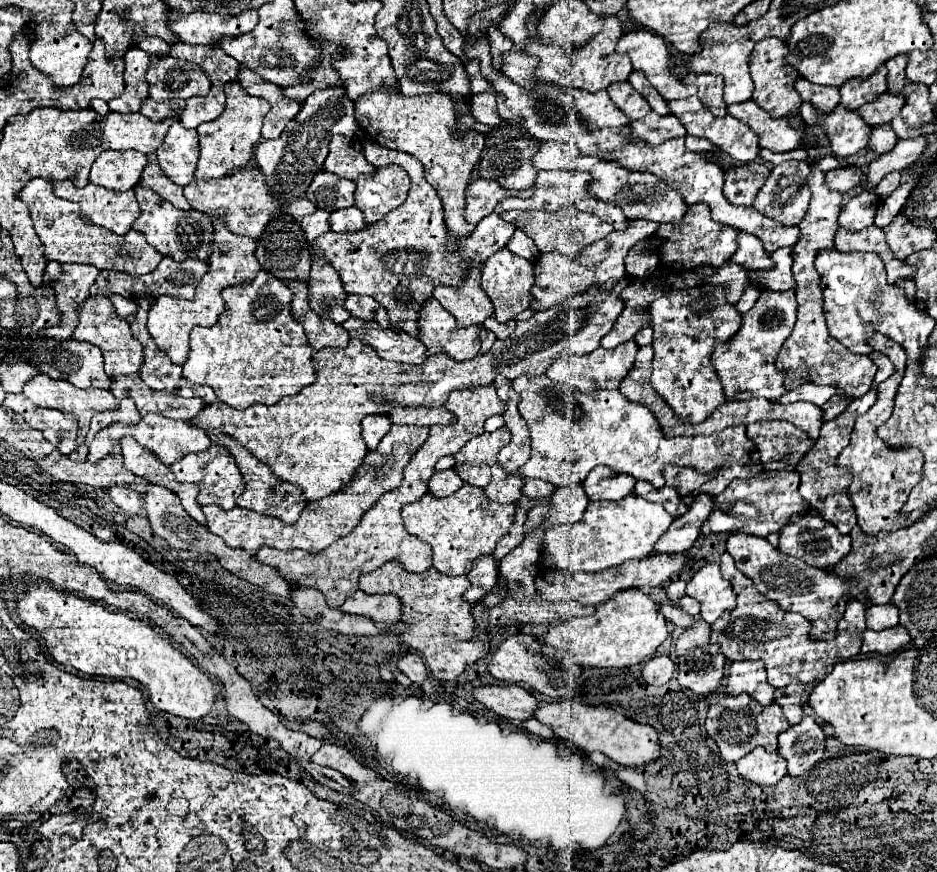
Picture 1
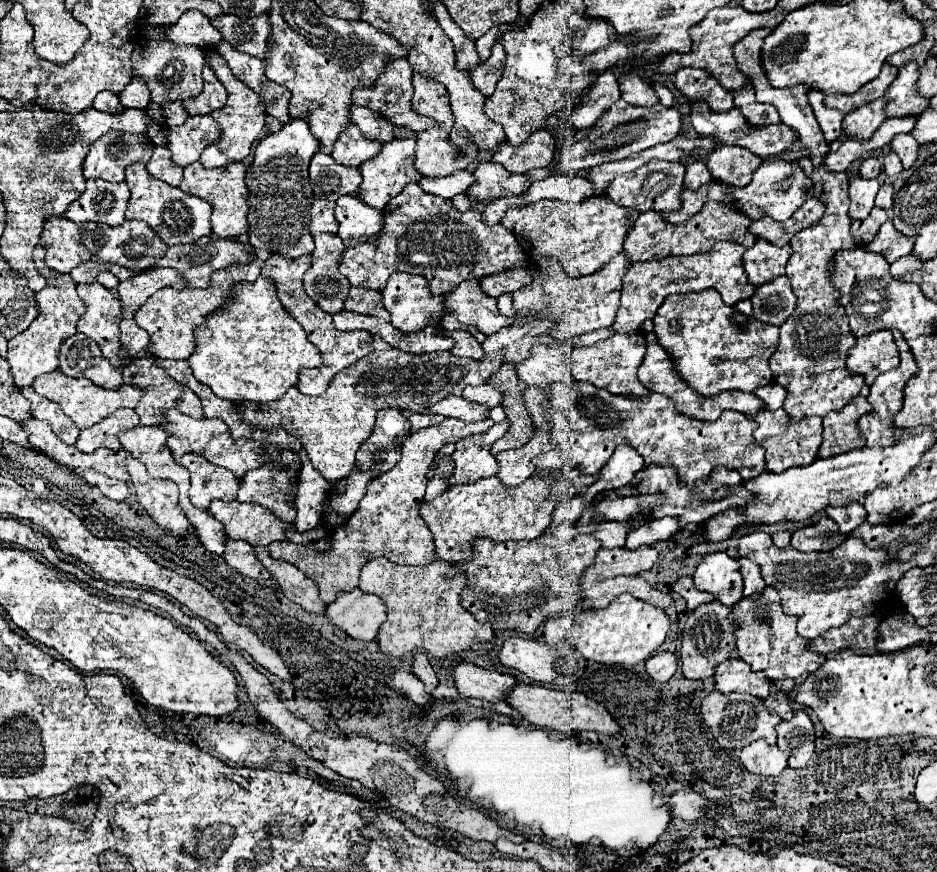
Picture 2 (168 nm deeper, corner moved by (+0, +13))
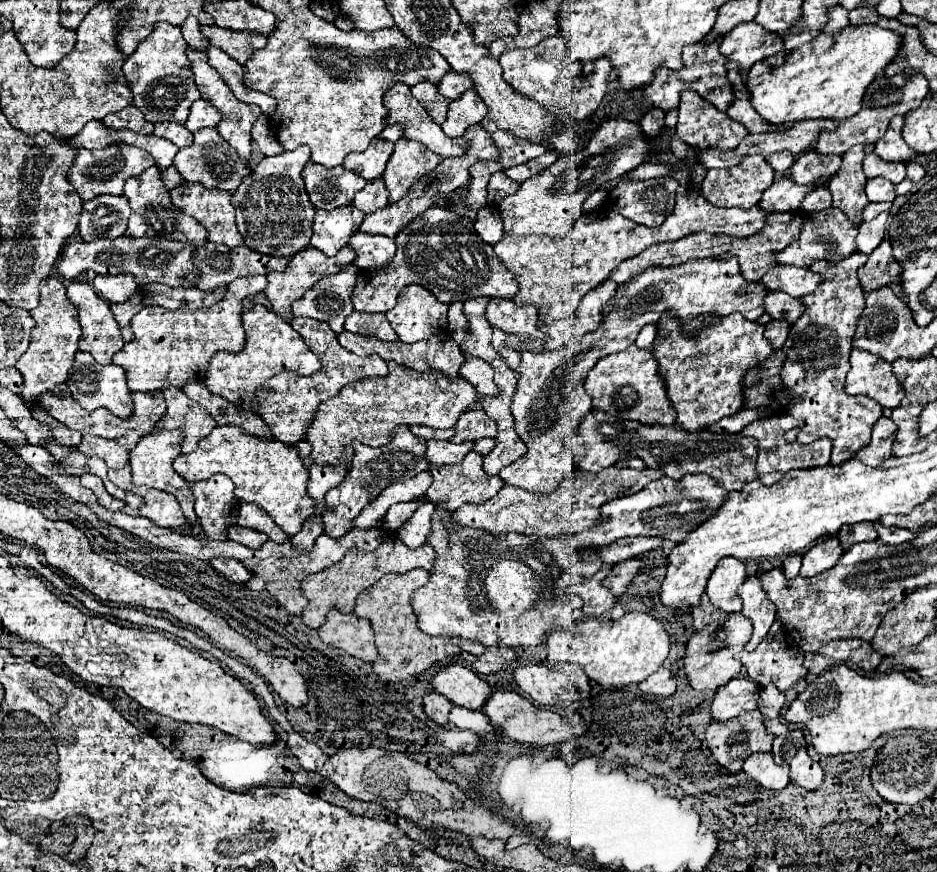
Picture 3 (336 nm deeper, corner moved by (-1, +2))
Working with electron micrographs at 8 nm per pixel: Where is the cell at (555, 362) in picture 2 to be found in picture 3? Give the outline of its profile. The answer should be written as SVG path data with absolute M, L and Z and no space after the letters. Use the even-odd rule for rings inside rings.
M708 257L676 267L654 267L618 287L616 297L604 305L604 325L588 333L582 343L550 353L522 351L522 363L516 369L520 379L512 397L512 415L516 419L516 433L526 443L528 453L498 473L502 481L534 493L552 493L566 473L574 473L574 461L564 441L578 431L582 415L592 409L592 399L584 391L586 373L600 357L628 349L644 325L658 325L664 313L680 319L692 319L700 313L722 317L742 313L750 315L750 321L756 321L764 313L764 297L764 285L746 281L740 275L736 259Z

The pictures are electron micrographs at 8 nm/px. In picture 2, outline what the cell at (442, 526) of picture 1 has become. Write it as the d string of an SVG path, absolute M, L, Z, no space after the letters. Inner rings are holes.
M557 470L551 476L531 476L519 486L505 486L497 476L481 478L473 484L459 484L443 492L431 502L421 502L419 514L433 532L437 556L447 562L461 562L471 558L471 546L477 538L491 540L531 540L539 538L553 520L553 510L569 496L551 498L551 488L559 480L569 480L577 488L589 488L597 482L597 474L583 474L579 470Z

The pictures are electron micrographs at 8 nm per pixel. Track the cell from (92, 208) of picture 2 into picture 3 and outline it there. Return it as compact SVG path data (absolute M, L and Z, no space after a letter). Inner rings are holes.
M98 195L96 199L84 201L84 209L78 221L78 235L84 241L92 241L96 237L122 237L128 227L128 217L128 199L122 195Z

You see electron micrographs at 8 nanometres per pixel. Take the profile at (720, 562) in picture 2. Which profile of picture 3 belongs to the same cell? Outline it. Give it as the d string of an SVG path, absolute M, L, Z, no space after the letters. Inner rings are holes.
M724 557L712 571L706 595L710 603L726 613L738 613L740 611L740 597L738 587L746 579L746 563L734 557Z

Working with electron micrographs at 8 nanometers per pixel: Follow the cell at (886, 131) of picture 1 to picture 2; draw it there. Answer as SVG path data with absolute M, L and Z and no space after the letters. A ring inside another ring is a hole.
M911 134L897 136L897 138L891 142L891 150L899 154L905 170L909 170L909 168L915 166L915 162L917 162L917 152L919 152L919 144L917 144L917 140L915 140Z

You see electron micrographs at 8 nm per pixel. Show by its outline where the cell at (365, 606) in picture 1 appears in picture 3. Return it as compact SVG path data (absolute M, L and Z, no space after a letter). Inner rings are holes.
M332 609L326 623L318 631L324 643L338 647L352 657L372 663L378 655L374 647L374 631L368 619L358 619L358 615L354 613L342 613Z

